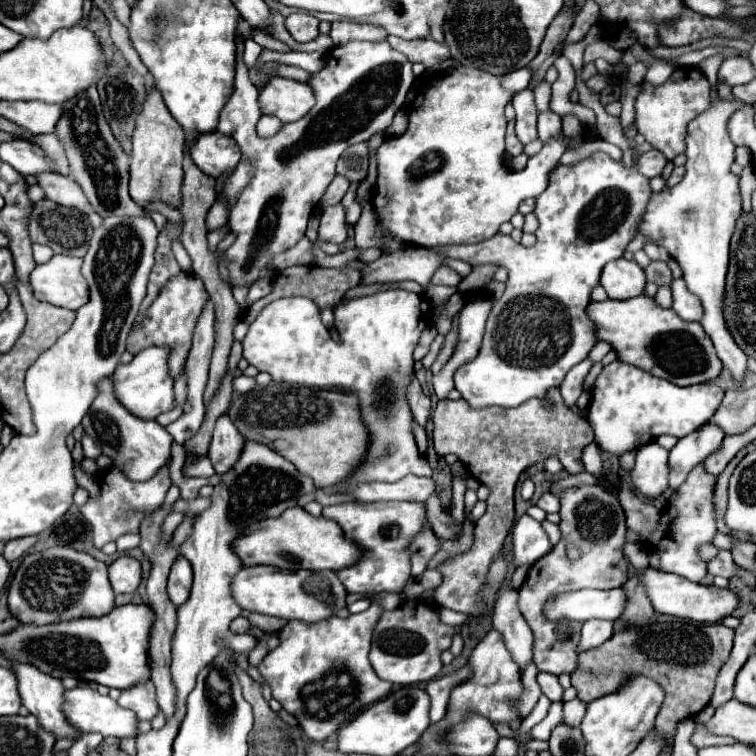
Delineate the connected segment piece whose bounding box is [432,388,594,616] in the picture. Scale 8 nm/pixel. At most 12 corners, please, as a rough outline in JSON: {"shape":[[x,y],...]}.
{"shape":[[558,388],[544,408],[438,402],[434,450],[492,488],[474,546],[438,566],[434,600],[468,616],[514,524],[514,486],[594,440]]}

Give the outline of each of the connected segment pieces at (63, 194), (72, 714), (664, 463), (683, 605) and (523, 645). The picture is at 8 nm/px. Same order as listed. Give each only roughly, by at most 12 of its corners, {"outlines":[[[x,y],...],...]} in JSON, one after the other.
{"outlines":[[[40,174],[46,196],[82,212],[92,228],[102,218],[82,188],[62,174]],[[66,690],[64,714],[84,734],[136,738],[138,718],[110,696]],[[640,446],[630,480],[646,498],[668,488],[668,454]],[[644,570],[640,584],[658,614],[714,624],[736,594]],[[500,590],[492,618],[514,660],[532,660],[532,630],[518,590]]]}

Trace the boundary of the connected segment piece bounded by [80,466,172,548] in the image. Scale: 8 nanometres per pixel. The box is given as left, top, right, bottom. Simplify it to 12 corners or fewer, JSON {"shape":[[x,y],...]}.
{"shape":[[168,466],[146,482],[110,468],[100,498],[80,508],[94,546],[138,532],[172,482]]}

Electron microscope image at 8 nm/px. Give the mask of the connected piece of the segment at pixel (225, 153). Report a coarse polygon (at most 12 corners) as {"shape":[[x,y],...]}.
{"shape":[[222,132],[198,134],[194,164],[208,176],[236,168],[240,150]]}

